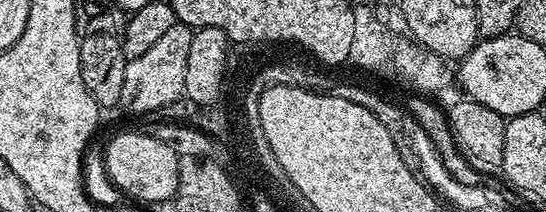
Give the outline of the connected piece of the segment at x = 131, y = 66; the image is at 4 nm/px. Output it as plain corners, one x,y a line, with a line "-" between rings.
176,23
144,55
131,57
124,67
124,91
121,108
130,113
154,113
173,101
182,101
186,88
184,75
188,72
188,47
192,47
194,30

